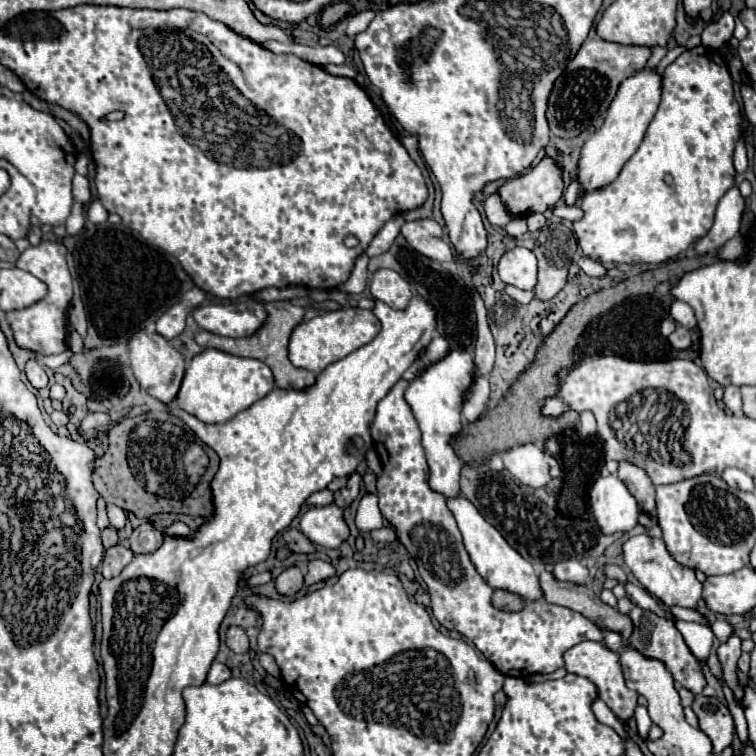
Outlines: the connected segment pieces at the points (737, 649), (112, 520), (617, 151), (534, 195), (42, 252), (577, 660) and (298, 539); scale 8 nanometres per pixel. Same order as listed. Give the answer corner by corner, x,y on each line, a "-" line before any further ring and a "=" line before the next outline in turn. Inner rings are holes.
735,633
735,635
731,635
719,649
717,649
717,653
719,653
719,661
721,661
721,667
723,667
723,677
725,677
725,681
729,683
729,687
735,691
735,697
741,701
741,695
743,695
743,691
741,691
741,685
737,683
737,673
735,673
735,669
737,669
737,659
739,659
739,655
741,655
741,637
=
107,505
107,513
109,513
109,525
111,525
111,527
121,529
121,527
125,525
127,515
125,515
125,511
123,511
121,507
117,507
117,505
=
643,67
621,81
619,91
609,107
609,113
601,129
591,139
587,139
581,151
579,183
585,191
611,183
619,175
625,161
637,151
653,115
657,113
661,101
661,87
663,87
663,75
657,71
657,67
=
543,159
529,173
507,181
499,195
507,203
507,209
513,215
529,215
529,213
545,213
551,209
563,193
563,179
557,161
=
41,241
35,247
27,247
21,257
17,259
17,267
23,271
29,271
37,279
45,281
49,287
49,293
45,299
37,301
31,307
25,307
21,311
7,313
7,319
11,321
11,329
15,333
17,345
31,349
41,355
57,355
63,353
67,345
67,309
73,297
73,285
71,285
71,273
65,261
65,245
61,241
=
581,641
581,643
577,643
577,645
573,645
571,649
565,651
565,669
569,673
587,677
591,683
595,683
595,687
599,691
599,697
603,697
603,701
607,703
607,707
621,721
627,721
627,719
633,717
633,711
637,707
637,693
631,691
625,685
623,671
621,671
621,665
619,665
619,655
615,655
613,651
609,651
607,647
603,647
597,641
=
287,529
287,531
283,533
283,539
285,539
287,547
289,547
291,551
295,551
295,553
313,553
313,551
315,551
313,543
311,543
299,529

